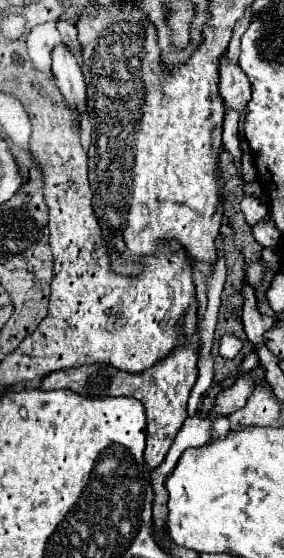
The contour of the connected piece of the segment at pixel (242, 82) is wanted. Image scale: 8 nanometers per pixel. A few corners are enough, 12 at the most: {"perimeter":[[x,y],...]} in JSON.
{"perimeter":[[222,59],[224,109],[246,111],[250,81],[234,61]]}

